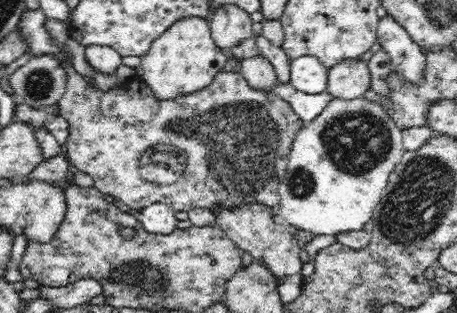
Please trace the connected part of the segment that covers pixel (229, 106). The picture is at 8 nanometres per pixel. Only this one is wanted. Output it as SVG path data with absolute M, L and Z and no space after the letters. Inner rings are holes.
M52 55L53 58L65 68L67 74L66 90L61 99L58 99L58 115L65 118L68 123L68 136L66 137L63 151L71 163L77 168L77 171L85 173L95 182L94 187L103 195L113 196L115 202L121 204L125 209L131 212L139 211L144 207L152 206L153 203L164 203L175 212L189 212L191 209L203 209L214 214L214 205L223 204L223 206L234 206L235 204L261 203L272 208L279 204L278 185L281 181L275 179L275 161L287 157L292 147L292 143L297 132L305 125L305 122L296 114L291 104L283 98L277 96L272 91L261 91L253 88L248 80L244 78L241 72L221 71L215 75L213 81L207 84L199 91L190 92L189 95L175 96L173 99L157 98L152 88L140 79L140 76L133 76L129 80L123 80L122 83L108 89L106 92L91 87L80 73L75 71L71 63L66 61L63 56Z

